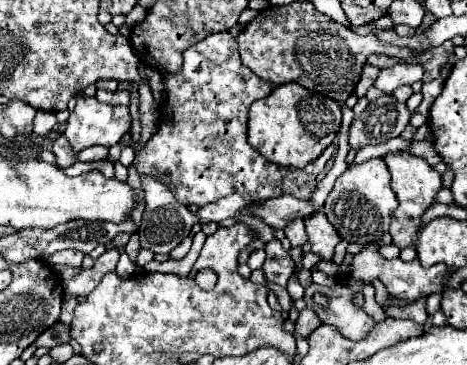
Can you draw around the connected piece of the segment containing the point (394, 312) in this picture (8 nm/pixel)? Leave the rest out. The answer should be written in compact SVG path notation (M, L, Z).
M422 297L415 300L415 302L407 302L407 304L401 304L401 306L399 304L389 304L389 306L383 306L383 310L391 318L411 318L417 324L425 324L425 320L427 320L425 300L427 298Z

